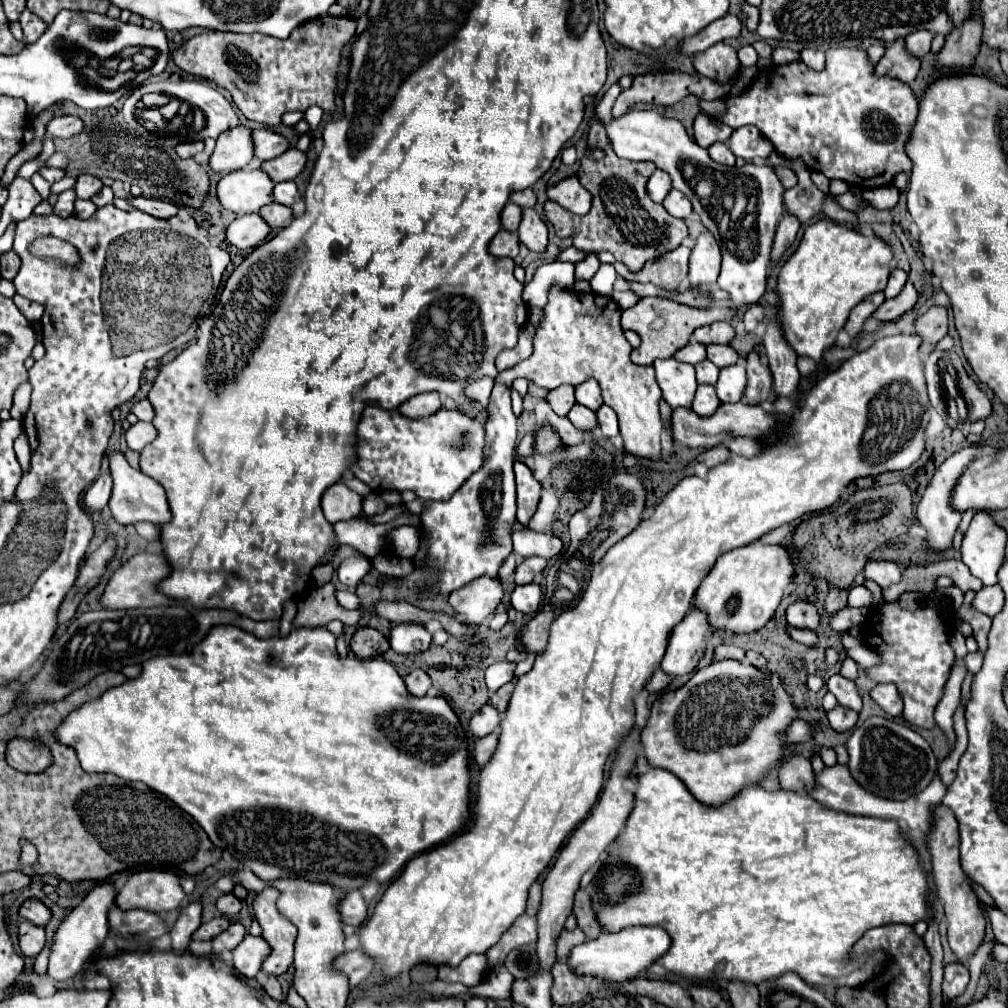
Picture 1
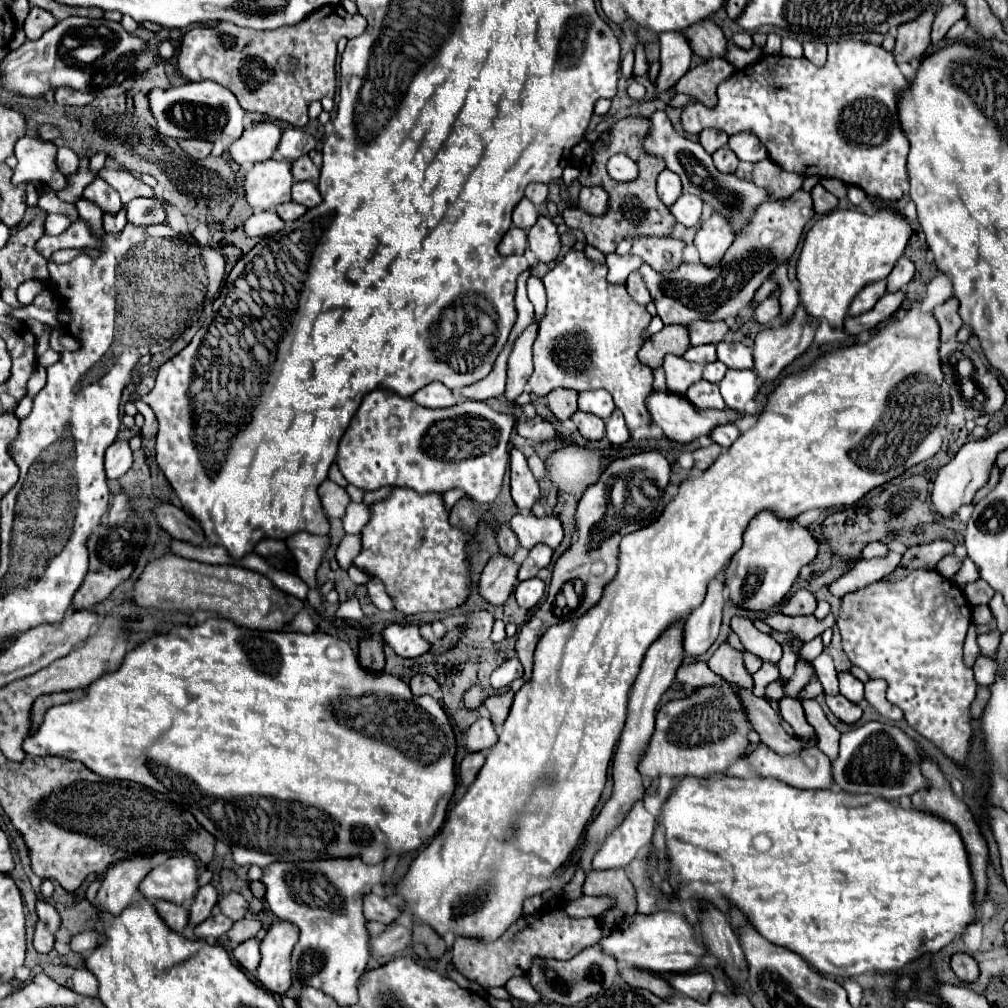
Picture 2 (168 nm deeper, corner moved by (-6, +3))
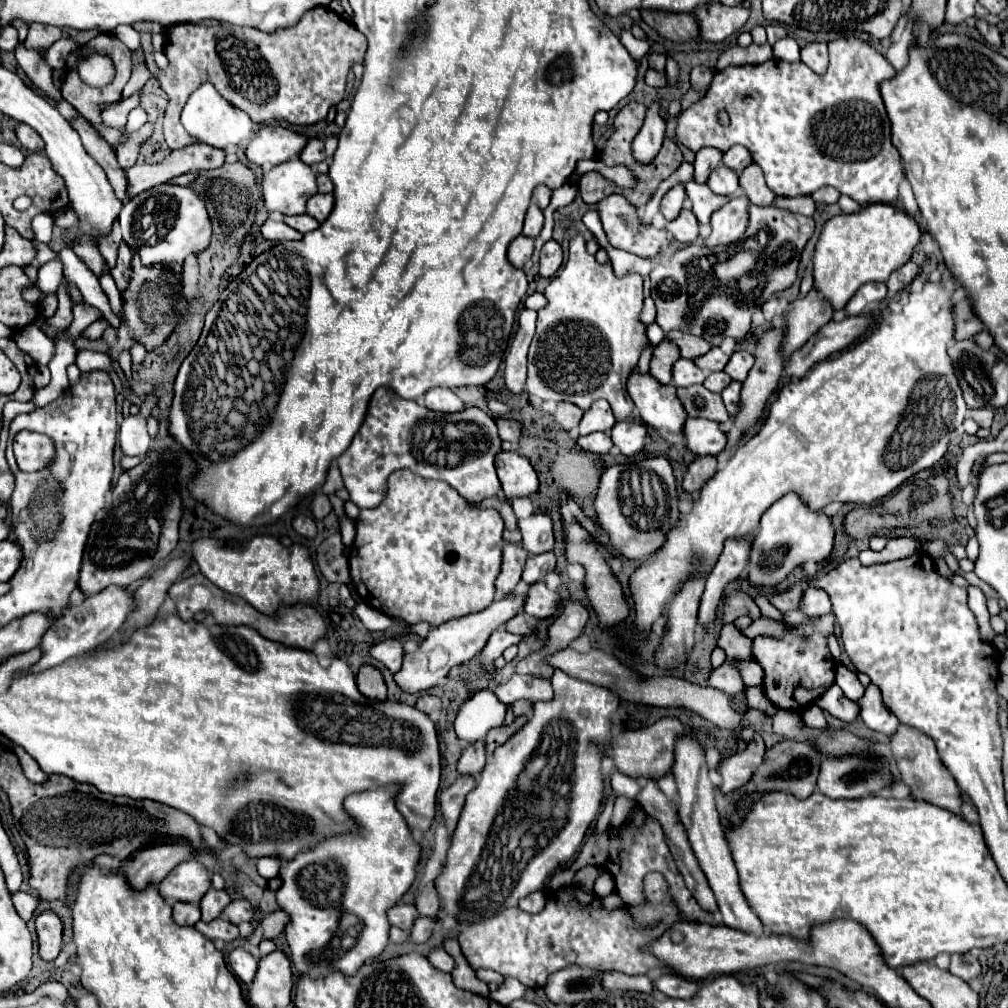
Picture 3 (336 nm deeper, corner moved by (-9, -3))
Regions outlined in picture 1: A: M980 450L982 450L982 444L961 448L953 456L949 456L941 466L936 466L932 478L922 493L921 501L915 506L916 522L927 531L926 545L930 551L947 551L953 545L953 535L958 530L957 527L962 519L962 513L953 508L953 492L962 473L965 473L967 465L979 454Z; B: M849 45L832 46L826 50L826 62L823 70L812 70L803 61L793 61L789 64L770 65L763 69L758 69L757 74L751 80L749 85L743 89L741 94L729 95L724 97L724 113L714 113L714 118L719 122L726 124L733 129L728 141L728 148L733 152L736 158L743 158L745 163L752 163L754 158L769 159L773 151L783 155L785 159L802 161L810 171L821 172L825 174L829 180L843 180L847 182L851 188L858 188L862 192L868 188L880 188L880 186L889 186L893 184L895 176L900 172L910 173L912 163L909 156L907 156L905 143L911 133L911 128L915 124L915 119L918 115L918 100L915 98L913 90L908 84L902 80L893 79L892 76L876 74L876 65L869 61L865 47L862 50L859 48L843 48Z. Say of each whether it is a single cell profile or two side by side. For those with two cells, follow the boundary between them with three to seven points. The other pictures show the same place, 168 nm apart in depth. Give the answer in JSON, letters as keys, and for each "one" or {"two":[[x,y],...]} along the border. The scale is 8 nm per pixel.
{"A":"one","B":{"two":[[733,130],[742,125],[754,125],[774,150]]}}

